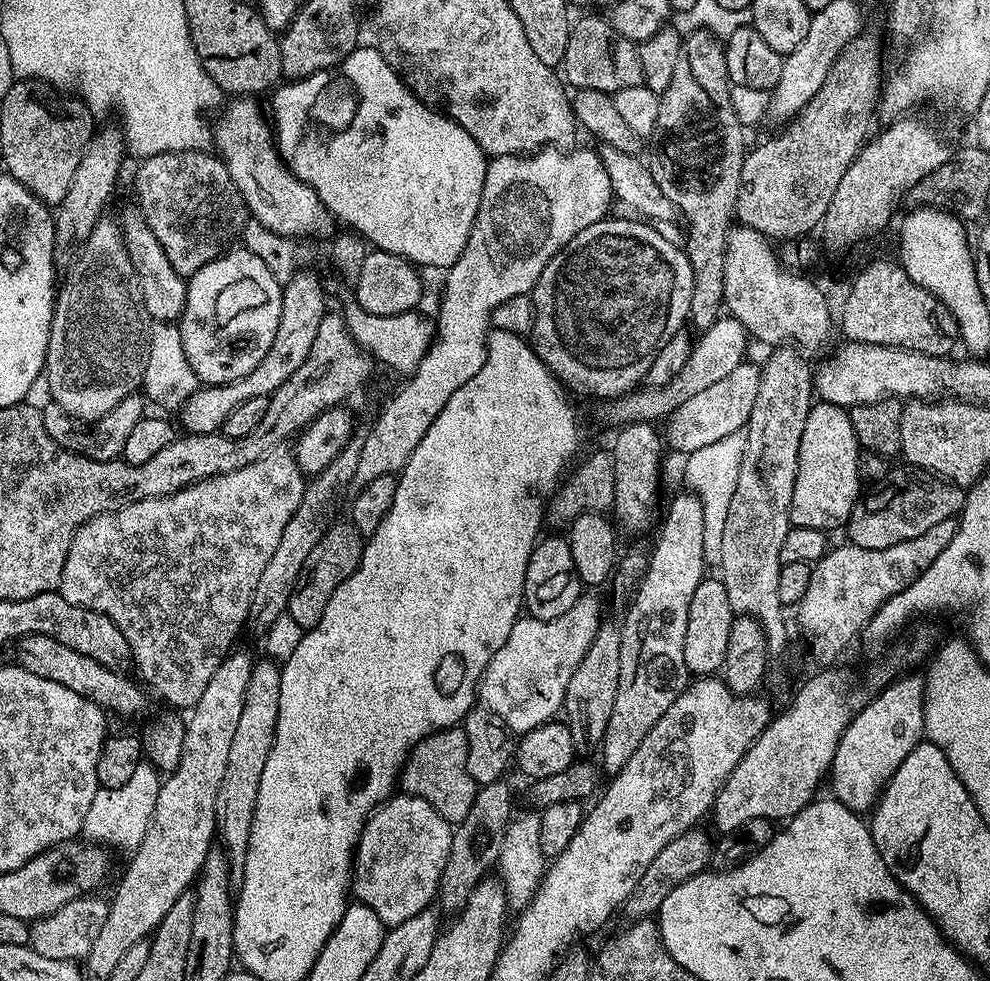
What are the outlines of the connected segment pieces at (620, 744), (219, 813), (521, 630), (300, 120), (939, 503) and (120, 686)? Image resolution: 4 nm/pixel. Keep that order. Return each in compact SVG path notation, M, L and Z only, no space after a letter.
M684 490L681 496L676 496L668 504L668 513L663 513L659 521L660 537L656 540L656 549L648 556L648 569L644 578L635 589L636 597L628 608L628 613L622 619L622 670L618 682L618 698L614 702L614 710L610 714L610 722L604 731L602 747L604 747L605 773L615 774L630 762L634 750L642 746L642 738L650 734L654 722L670 710L674 701L683 694L690 683L690 673L686 666L684 647L686 646L686 622L690 618L690 598L694 598L694 590L698 590L700 581L705 579L706 565L704 563L704 547L702 533L704 520L702 518L702 502L691 491Z
M271 658L257 659L252 666L250 682L246 688L246 702L242 702L242 714L238 718L238 727L234 730L234 738L230 742L230 755L226 761L226 775L222 777L222 786L218 786L218 810L216 811L216 827L218 829L218 840L225 852L228 853L228 859L232 861L233 869L240 870L244 867L246 850L250 846L250 828L254 822L254 808L258 802L258 786L262 782L262 770L266 766L266 758L270 758L270 750L274 746L276 737L276 727L278 726L278 700L280 698L280 669L281 665Z
M588 594L581 595L580 600L574 602L574 606L570 606L570 610L566 610L566 614L558 614L558 618L539 620L533 616L525 615L523 618L517 620L516 625L510 630L510 638L506 638L506 642L492 655L490 662L484 667L484 675L480 677L480 687L478 689L479 703L496 715L497 718L503 720L504 725L506 725L509 732L513 734L523 734L534 730L538 726L555 721L557 719L556 711L563 706L564 700L566 701L566 697L568 696L570 678L574 678L574 670L578 670L578 662L582 662L586 650L590 650L590 642L594 642L594 638L598 634L601 623L600 604L594 597L588 596Z
M372 46L372 48L356 47L341 64L336 64L333 68L323 68L321 72L315 72L301 80L288 80L281 83L271 93L271 96L270 120L274 125L276 147L280 149L280 157L284 159L289 170L297 178L306 182L316 191L318 198L339 223L341 220L344 226L363 236L373 249L407 256L417 266L425 264L428 268L441 268L441 270L452 267L453 262L462 254L462 250L470 238L470 230L474 226L474 218L478 214L478 206L482 202L482 190L486 182L486 170L490 159L482 150L482 146L478 146L478 142L474 142L474 138L470 138L470 134L466 134L466 130L458 121L450 119L443 112L416 97L409 90L407 84L400 79L400 75L389 66L379 47L376 46Z
M903 466L896 468L872 493L865 495L857 503L846 525L847 539L866 550L886 550L926 534L930 526L959 517L964 510L965 489L960 485L937 476L935 472L925 472L922 468Z
M42 634L22 636L18 647L19 667L26 669L30 674L38 674L38 678L50 678L50 682L62 682L62 686L70 686L74 694L82 694L88 700L94 701L105 713L118 712L132 716L142 711L146 704L145 689L141 685L136 686L124 676L125 673L115 668L107 668L102 666L102 662L94 662L94 658L86 654L78 654L78 650L70 650L70 646L66 646L66 642L58 642L58 638Z

